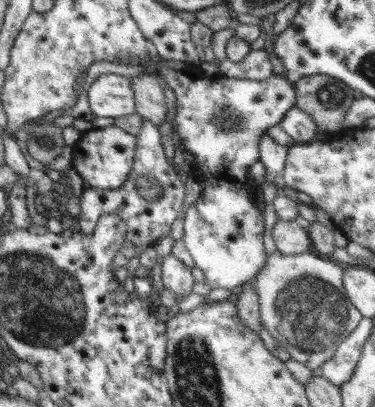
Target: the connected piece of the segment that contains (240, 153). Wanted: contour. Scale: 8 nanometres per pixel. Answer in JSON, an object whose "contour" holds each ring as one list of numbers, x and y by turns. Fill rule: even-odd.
{"contour":[[158,57,158,61,150,61,150,63,146,63,143,65,144,69,148,71,149,76,154,76,157,78,163,79,164,83,167,83,170,86,170,89,174,91,174,97,176,97,175,107,176,113,173,122,173,130,175,134,175,139,180,141,180,144,184,149,193,153,194,163,195,163,195,172,191,175,198,181,204,181,204,189,200,194,199,198,188,207,184,218,184,245,186,249,189,251,192,259,194,260,195,266,198,267,202,272,204,272,205,283,208,284,208,287,211,289,223,287,224,289,234,289,242,284,248,284,248,281,255,279,257,277,258,272,262,270,264,264,266,263,267,256,266,252,264,252,264,244,263,244,263,232,264,232,264,223,266,219,266,215,258,210,258,206,256,203,256,182,252,179,249,174,250,166,254,165,256,161,259,161,260,152,259,152,259,144,260,138,267,134,267,130,271,127,280,124,280,121,284,119,285,113,292,109,295,105,295,86,288,79,283,77,278,77,278,75,272,75,272,78,268,78,266,81,256,81,249,79,238,79,238,78,228,78,218,75,214,78,202,77,195,78,194,77,194,67,190,64,180,63,178,61,170,61,164,60]]}

